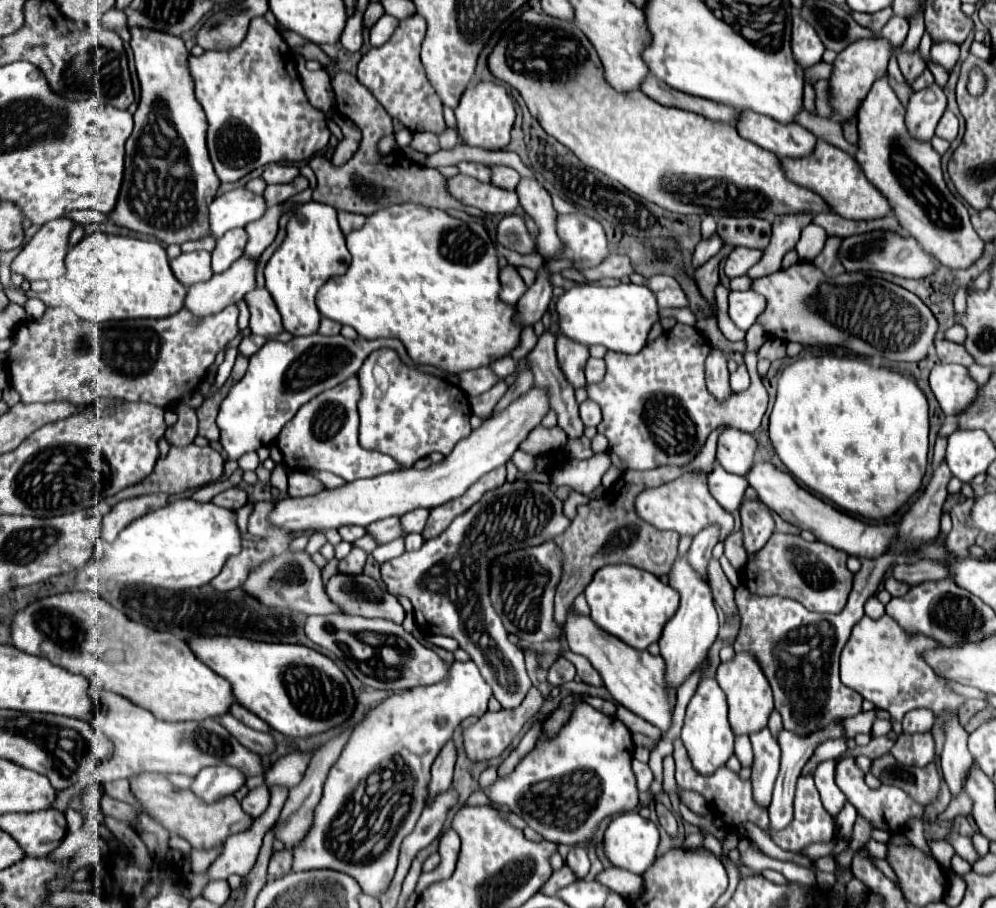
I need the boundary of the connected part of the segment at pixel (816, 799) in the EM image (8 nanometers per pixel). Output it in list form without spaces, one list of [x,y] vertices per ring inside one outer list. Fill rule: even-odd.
[[[812,776],[798,778],[794,820],[786,830],[772,834],[782,850],[802,850],[812,842],[828,842],[832,838],[832,816],[824,810]]]

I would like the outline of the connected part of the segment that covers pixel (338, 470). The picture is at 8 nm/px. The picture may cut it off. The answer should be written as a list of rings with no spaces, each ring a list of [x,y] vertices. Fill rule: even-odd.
[[[352,376],[346,382],[322,392],[304,404],[298,414],[282,428],[276,444],[284,456],[284,466],[288,470],[328,470],[342,476],[346,482],[358,478],[372,478],[384,472],[394,472],[400,466],[394,458],[364,450],[358,444],[358,412],[356,404],[360,400],[358,378]]]

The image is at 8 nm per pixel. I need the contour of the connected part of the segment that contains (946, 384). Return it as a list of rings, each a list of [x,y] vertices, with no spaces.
[[[936,364],[930,374],[930,388],[946,416],[962,414],[962,410],[978,398],[980,390],[968,368],[958,364]]]

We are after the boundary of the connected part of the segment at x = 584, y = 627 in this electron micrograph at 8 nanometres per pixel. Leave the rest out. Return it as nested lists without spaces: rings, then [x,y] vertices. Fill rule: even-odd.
[[[572,608],[566,612],[566,626],[562,628],[566,632],[570,650],[590,660],[590,664],[598,670],[604,686],[608,688],[608,692],[612,694],[616,702],[620,702],[622,706],[626,706],[630,712],[644,718],[646,722],[658,726],[662,732],[670,728],[670,718],[672,718],[672,710],[676,704],[676,696],[672,692],[666,692],[662,656],[652,656],[648,650],[636,650],[624,644],[620,638],[596,626],[590,616],[574,614]]]

